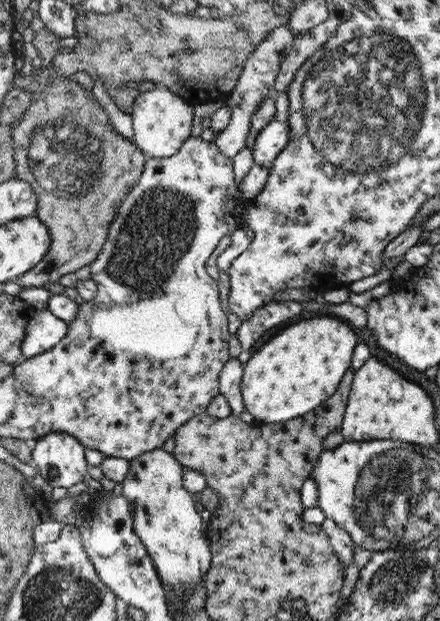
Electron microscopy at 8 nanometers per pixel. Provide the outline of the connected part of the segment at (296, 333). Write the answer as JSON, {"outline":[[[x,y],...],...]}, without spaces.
{"outline":[[[314,315],[282,330],[244,364],[241,394],[245,409],[257,423],[287,422],[311,413],[336,392],[350,368],[355,346],[356,334],[334,318]]]}

